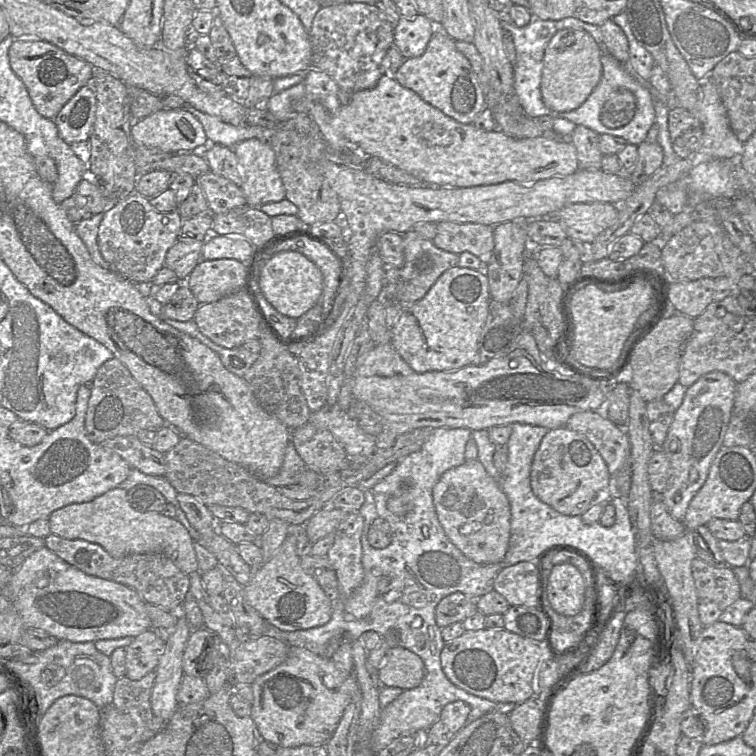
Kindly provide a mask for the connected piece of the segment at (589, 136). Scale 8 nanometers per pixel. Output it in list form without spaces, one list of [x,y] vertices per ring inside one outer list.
[[[576,125],[569,140],[576,149],[579,168],[587,170],[601,169],[603,154],[598,147],[598,134],[593,130]]]

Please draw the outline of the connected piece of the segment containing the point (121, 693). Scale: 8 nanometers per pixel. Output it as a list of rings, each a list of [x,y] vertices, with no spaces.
[[[153,670],[140,680],[120,677],[114,687],[112,704],[131,717],[141,742],[149,740],[165,727],[165,722],[154,715],[151,707],[155,679],[156,671]]]

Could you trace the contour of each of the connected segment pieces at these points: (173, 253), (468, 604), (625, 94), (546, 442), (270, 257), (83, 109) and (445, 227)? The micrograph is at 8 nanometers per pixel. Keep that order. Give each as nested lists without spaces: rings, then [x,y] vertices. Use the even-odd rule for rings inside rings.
[[[178,239],[168,250],[164,266],[173,270],[179,282],[185,282],[195,266],[201,261],[205,240]]]
[[[455,592],[444,597],[437,605],[435,618],[442,629],[456,622],[462,622],[478,611],[475,599]]]
[[[619,88],[603,104],[600,121],[607,128],[620,128],[632,120],[635,109],[636,100],[632,92]]]
[[[566,426],[551,429],[542,438],[532,461],[530,483],[533,493],[539,500],[555,511],[569,516],[581,516],[593,505],[608,503],[614,496],[612,476],[600,453],[584,435]]]
[[[279,248],[264,256],[257,267],[257,285],[273,309],[298,319],[317,304],[323,291],[323,276],[311,260],[290,249]]]
[[[89,85],[81,87],[53,118],[60,137],[69,145],[89,139],[96,111],[96,96]]]
[[[438,222],[432,242],[438,248],[460,255],[470,252],[483,263],[490,262],[494,250],[493,227],[477,223]]]

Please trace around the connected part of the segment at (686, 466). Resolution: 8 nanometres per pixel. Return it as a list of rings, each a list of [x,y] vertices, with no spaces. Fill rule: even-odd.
[[[712,371],[701,376],[687,388],[680,407],[675,411],[673,421],[668,429],[662,449],[672,468],[671,486],[662,494],[655,494],[667,507],[670,515],[682,521],[690,501],[705,483],[709,468],[717,452],[722,447],[723,439],[730,422],[735,399],[736,382],[726,373]]]

